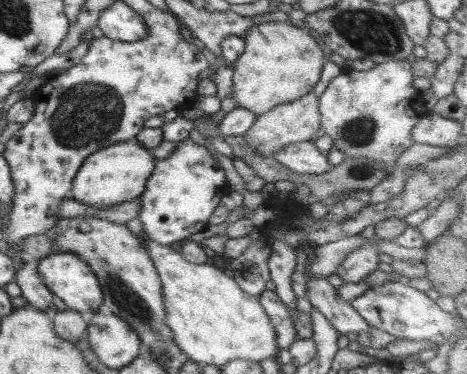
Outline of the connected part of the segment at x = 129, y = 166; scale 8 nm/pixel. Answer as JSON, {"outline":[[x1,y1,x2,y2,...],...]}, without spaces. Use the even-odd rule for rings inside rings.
{"outline":[[135,139,121,141,90,153,74,177,70,197,85,205,102,209,140,197,145,184,157,165,151,149,148,150]]}

